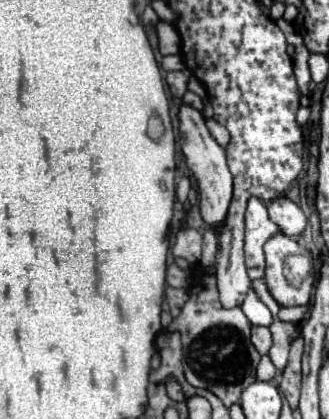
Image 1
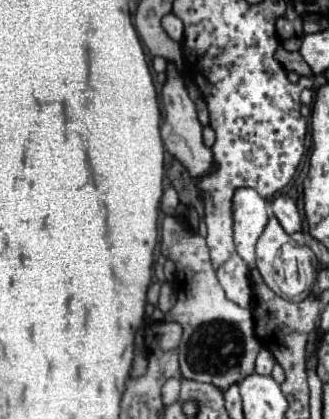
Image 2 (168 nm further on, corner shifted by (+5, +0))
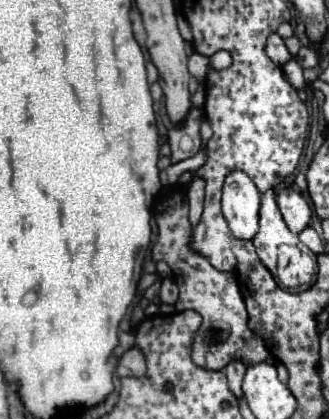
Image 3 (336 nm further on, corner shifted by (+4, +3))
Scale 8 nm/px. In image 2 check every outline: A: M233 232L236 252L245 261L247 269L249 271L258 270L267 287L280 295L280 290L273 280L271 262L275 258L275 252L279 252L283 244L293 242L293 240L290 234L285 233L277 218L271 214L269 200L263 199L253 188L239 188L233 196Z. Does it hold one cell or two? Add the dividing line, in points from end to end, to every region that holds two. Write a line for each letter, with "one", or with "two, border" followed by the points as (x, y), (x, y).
A: two, border (271, 214), (255, 245), (256, 268)

